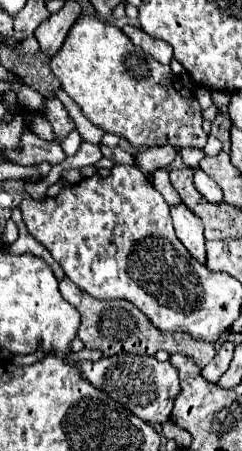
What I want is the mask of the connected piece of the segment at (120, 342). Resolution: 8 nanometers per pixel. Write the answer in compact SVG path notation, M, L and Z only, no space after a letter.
M63 278L59 282L59 290L63 298L77 308L81 314L81 326L77 330L77 336L83 340L85 348L89 350L101 350L103 356L115 356L115 354L155 354L157 350L167 350L169 354L183 354L193 358L193 362L203 368L213 360L213 344L199 342L191 338L185 332L159 332L149 326L149 320L145 314L141 314L135 306L129 306L129 302L117 302L117 300L97 300L83 290L79 290L69 278Z

